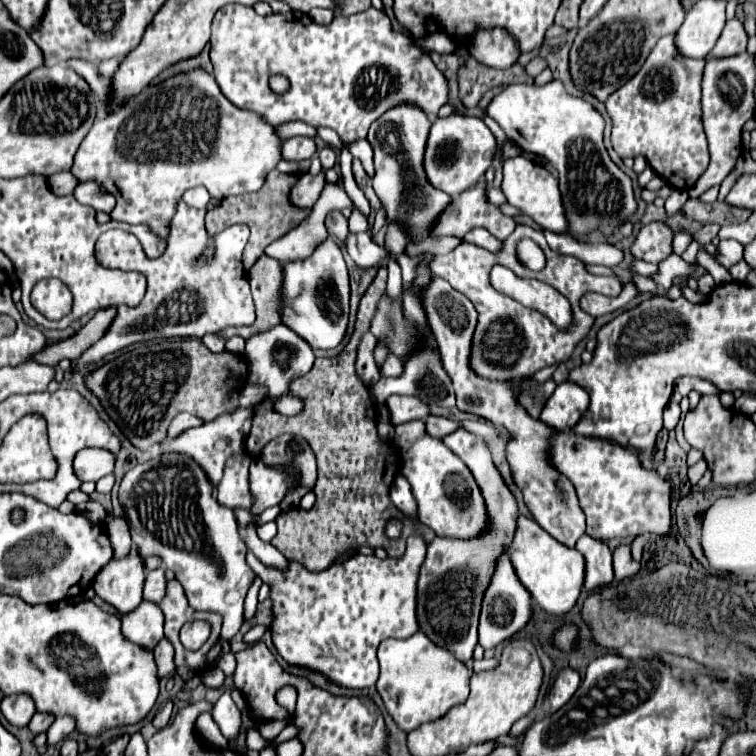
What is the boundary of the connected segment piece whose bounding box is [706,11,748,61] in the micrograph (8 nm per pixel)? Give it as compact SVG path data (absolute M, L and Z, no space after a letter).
M736 11L734 17L726 17L726 24L722 29L722 35L718 39L718 43L714 45L714 49L708 53L706 61L710 59L724 59L724 57L734 57L738 53L746 51L746 31L744 25L736 19Z

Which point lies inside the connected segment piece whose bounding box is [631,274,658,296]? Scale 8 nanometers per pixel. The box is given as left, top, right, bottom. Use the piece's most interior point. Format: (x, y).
(643, 284)

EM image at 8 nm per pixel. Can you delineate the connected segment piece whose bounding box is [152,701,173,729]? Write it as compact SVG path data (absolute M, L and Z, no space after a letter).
M168 701L164 706L164 709L156 713L156 717L154 717L152 720L152 725L154 725L156 729L162 729L166 727L168 719L171 719L172 709L173 709L173 703L171 701Z

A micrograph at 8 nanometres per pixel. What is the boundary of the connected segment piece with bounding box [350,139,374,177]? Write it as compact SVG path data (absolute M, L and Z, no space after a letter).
M362 139L362 141L356 141L354 145L350 145L350 153L362 161L364 169L372 177L374 175L374 167L372 167L372 146L368 143L368 140Z

